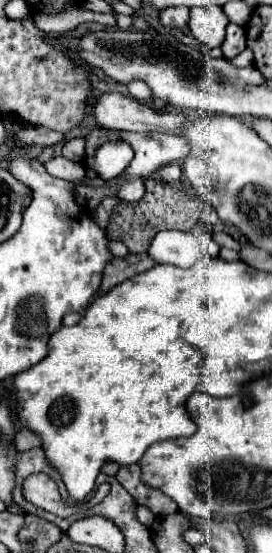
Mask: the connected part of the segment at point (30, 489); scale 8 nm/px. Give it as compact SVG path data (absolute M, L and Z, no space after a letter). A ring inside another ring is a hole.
M33 473L25 479L25 497L41 507L47 509L63 519L72 515L70 507L63 505L57 483L47 473Z

